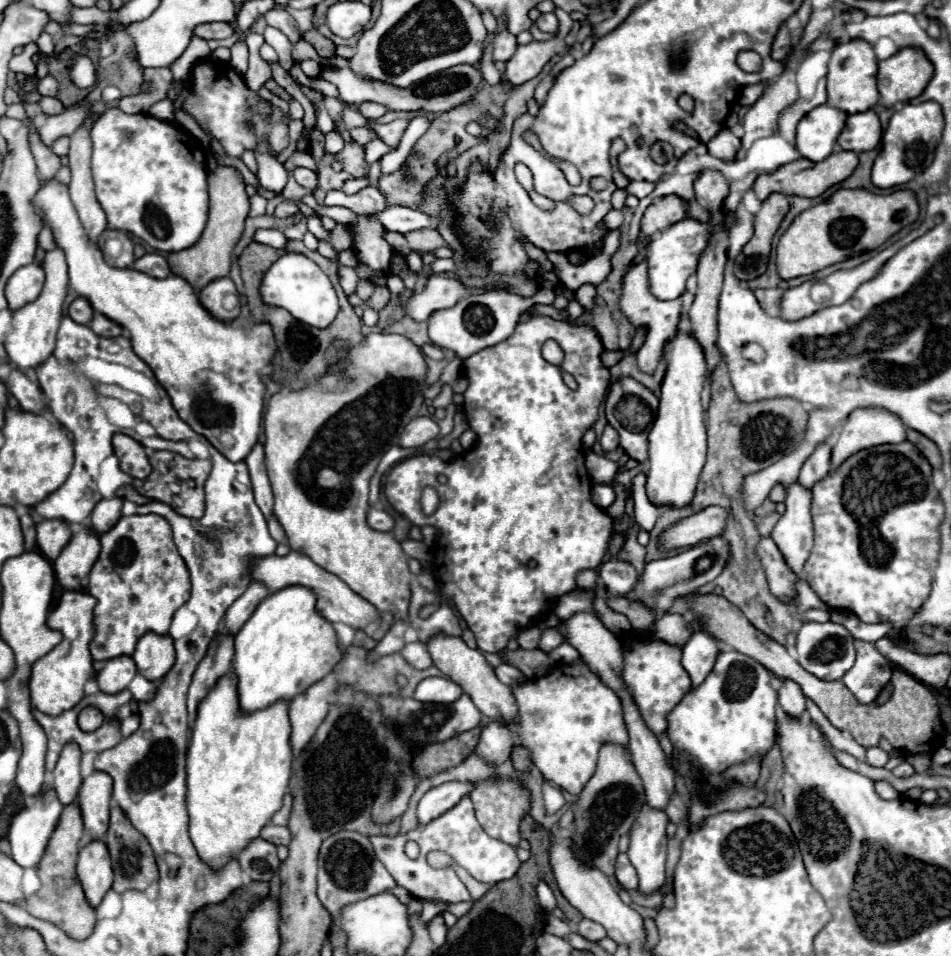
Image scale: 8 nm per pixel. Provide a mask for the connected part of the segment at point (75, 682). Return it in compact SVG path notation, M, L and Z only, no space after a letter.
M66 590L60 598L60 604L50 612L48 626L62 632L62 642L54 646L46 656L42 656L32 666L30 676L30 696L32 706L42 710L44 714L58 716L60 712L74 708L84 696L84 684L92 678L92 656L90 656L90 640L94 636L92 612L96 606L96 598L88 592L72 592Z

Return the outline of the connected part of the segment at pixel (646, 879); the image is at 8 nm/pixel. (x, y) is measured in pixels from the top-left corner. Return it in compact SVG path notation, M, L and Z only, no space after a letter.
M644 804L644 814L638 816L630 828L628 858L634 864L640 878L640 892L650 894L664 886L666 864L666 824L664 810Z

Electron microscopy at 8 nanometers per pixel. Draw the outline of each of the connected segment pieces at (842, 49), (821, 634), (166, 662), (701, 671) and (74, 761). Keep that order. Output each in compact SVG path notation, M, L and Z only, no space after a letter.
M850 40L850 42L840 42L830 56L828 62L828 106L834 106L838 110L842 110L844 114L858 114L858 112L866 112L870 110L880 94L876 92L876 56L874 56L874 48L864 42L864 40Z
M806 622L796 636L798 664L820 680L840 680L854 664L854 638L836 622Z
M146 632L138 640L132 658L140 674L144 674L148 680L160 680L174 664L174 640L170 634Z
M698 630L690 636L690 640L684 646L682 666L690 674L694 688L704 682L704 678L712 670L718 654L720 654L720 642L710 632Z
M76 742L64 744L56 768L52 770L52 786L58 792L62 804L70 804L80 790L82 776L80 776L80 748Z

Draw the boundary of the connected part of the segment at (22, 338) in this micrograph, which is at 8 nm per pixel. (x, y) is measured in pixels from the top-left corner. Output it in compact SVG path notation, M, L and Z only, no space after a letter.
M54 248L54 250L46 252L42 268L46 272L46 284L42 288L42 294L34 302L28 302L26 306L22 306L14 312L14 320L12 320L14 330L12 330L12 334L6 336L6 342L4 342L10 362L20 370L36 368L54 352L56 332L58 332L58 324L62 320L62 304L68 294L68 264L66 264L64 250Z

